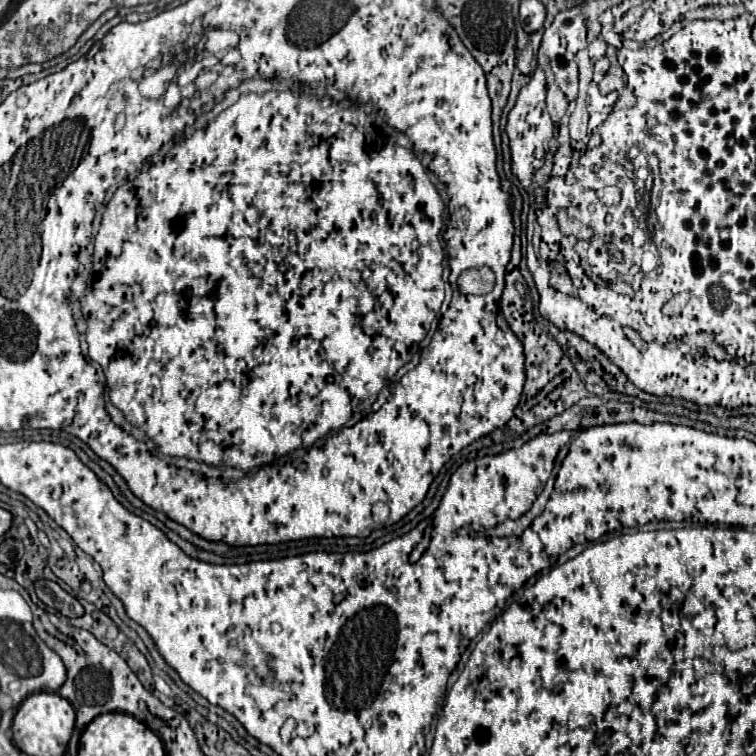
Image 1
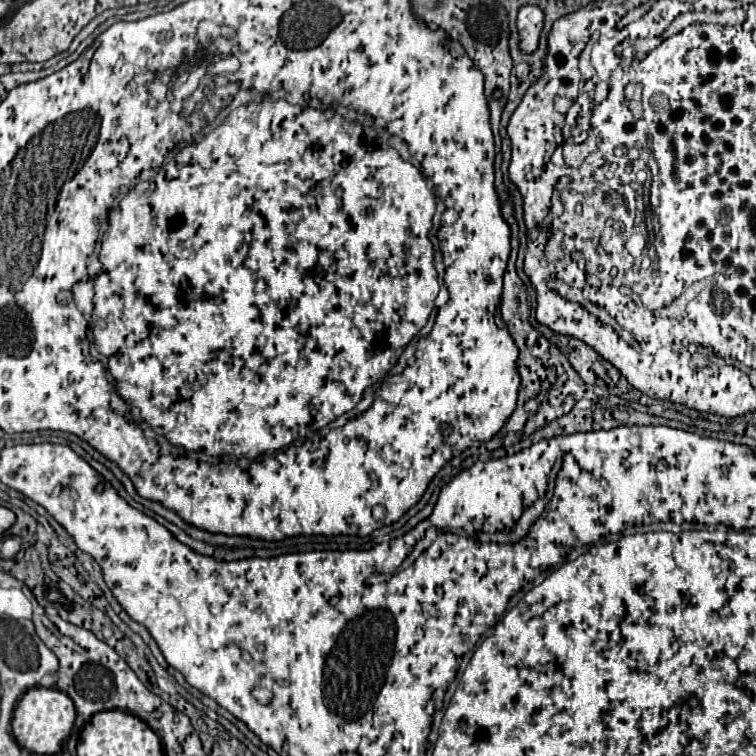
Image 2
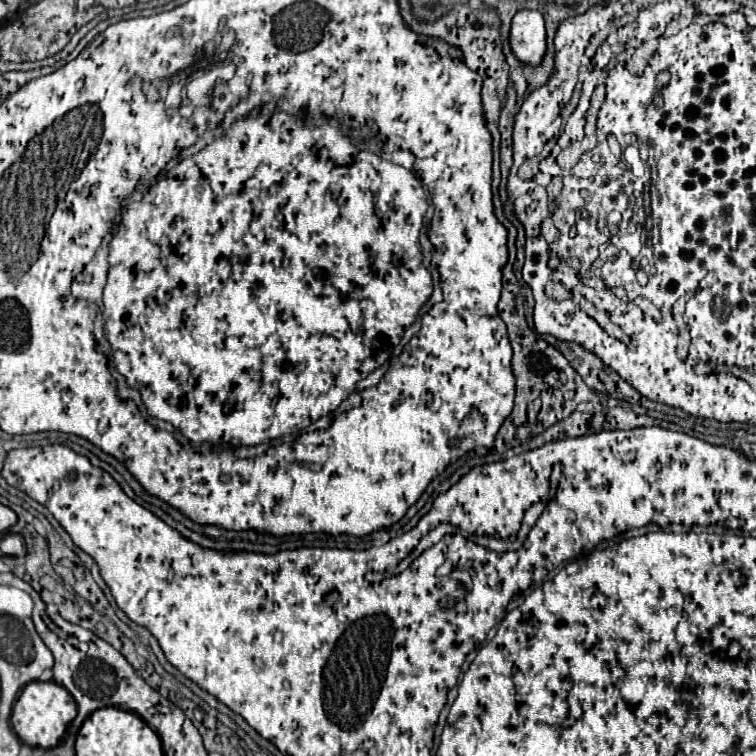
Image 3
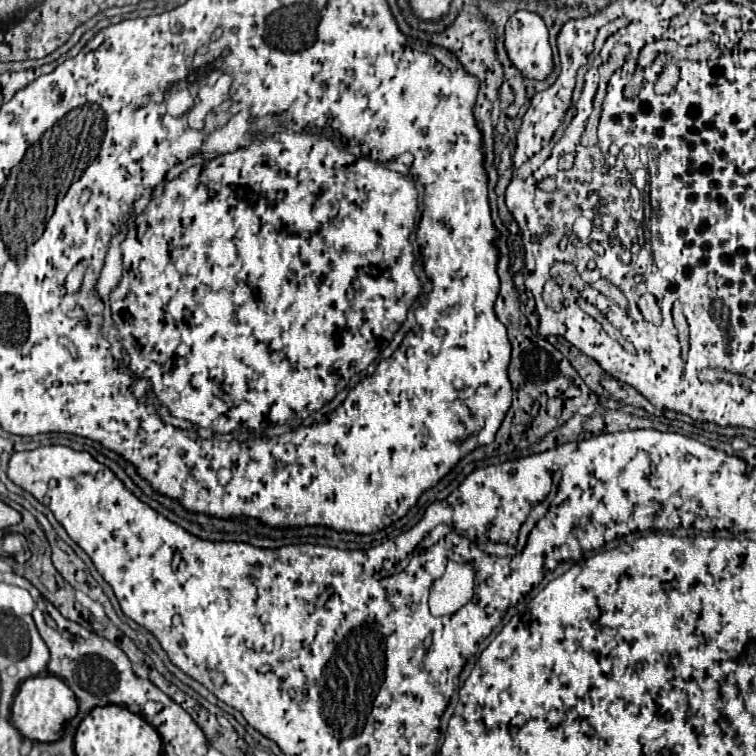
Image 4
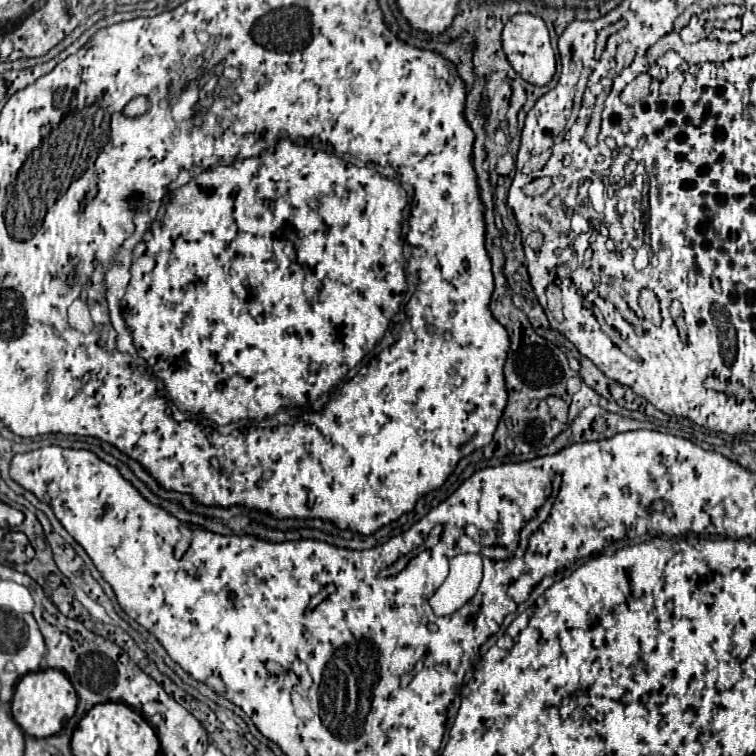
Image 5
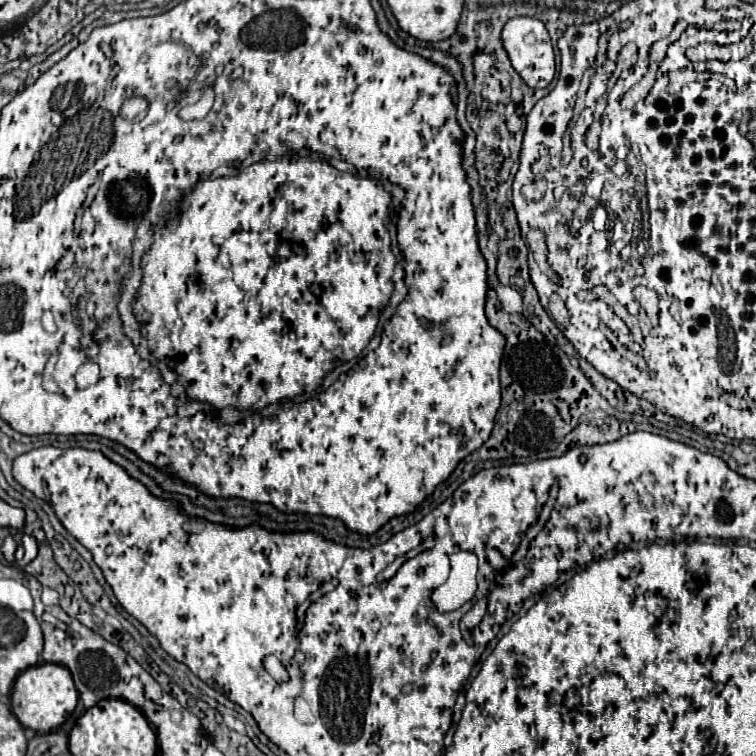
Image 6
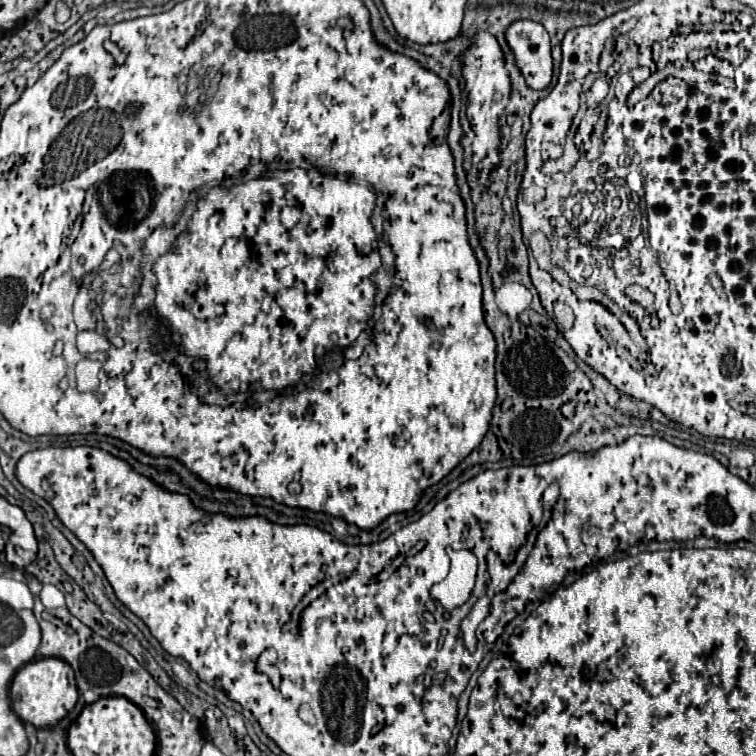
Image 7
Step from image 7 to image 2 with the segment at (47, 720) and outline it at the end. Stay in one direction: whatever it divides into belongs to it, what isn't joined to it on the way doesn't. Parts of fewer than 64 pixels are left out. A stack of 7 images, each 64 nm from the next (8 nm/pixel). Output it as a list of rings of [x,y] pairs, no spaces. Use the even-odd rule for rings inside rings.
[[[34,686],[26,690],[26,694],[20,698],[20,702],[14,708],[14,718],[12,718],[12,730],[16,736],[16,742],[36,754],[56,754],[60,752],[62,744],[66,742],[72,724],[76,718],[76,708],[74,702],[68,694],[60,692],[58,688],[44,688],[44,686]]]

